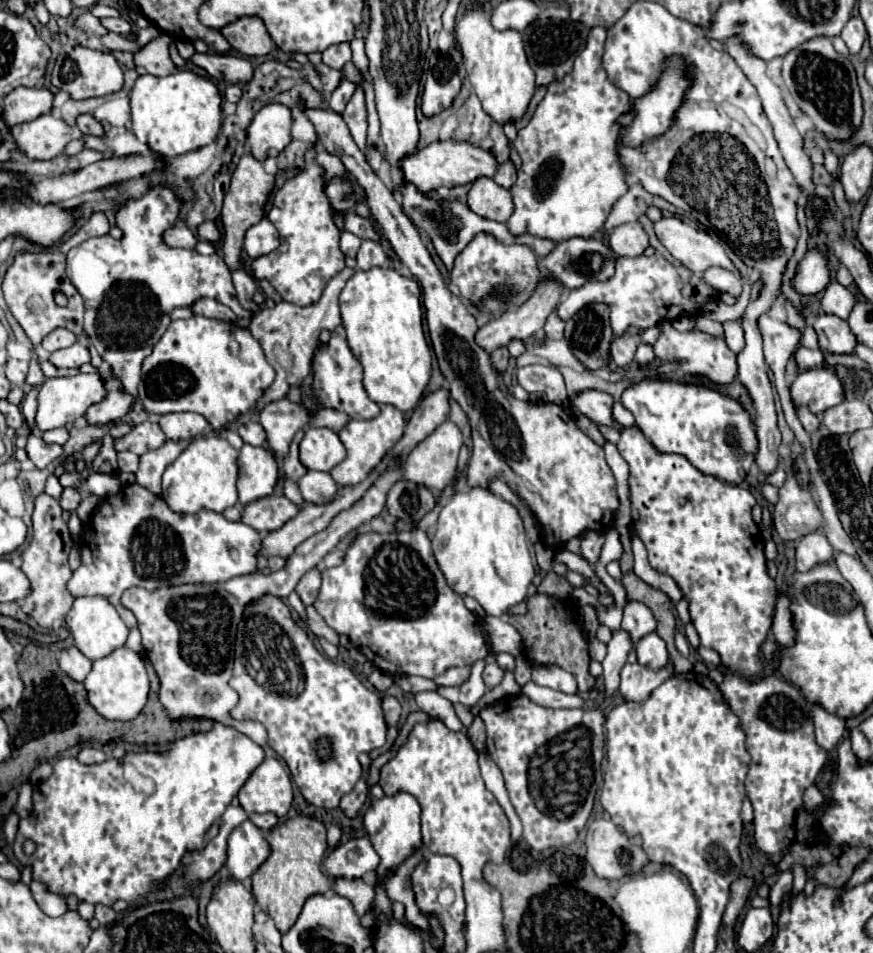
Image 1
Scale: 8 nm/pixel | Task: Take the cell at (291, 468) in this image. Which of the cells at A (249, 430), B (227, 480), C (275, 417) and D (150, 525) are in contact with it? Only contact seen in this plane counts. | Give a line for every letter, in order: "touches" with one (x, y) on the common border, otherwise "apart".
A: apart
B: apart
C: touches (290, 443)
D: apart

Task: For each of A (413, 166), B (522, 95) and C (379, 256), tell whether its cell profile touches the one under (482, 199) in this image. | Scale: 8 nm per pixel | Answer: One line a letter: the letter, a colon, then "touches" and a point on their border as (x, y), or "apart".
A: touches (483, 177)
B: apart
C: apart

